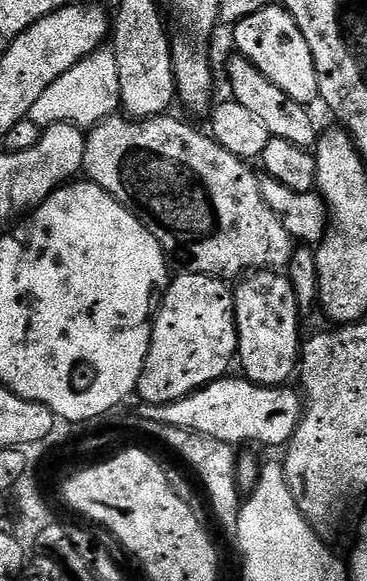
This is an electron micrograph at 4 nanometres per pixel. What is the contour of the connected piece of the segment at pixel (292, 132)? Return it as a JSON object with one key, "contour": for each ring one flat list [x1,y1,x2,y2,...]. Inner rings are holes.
{"contour":[[233,55,229,61,229,89,232,100,238,101,263,127,267,127,270,137,278,137,287,143,297,145,299,148,309,151,317,144,319,129,313,126,313,117,310,110,297,101,292,101,271,79,267,79,255,66,240,55]]}

